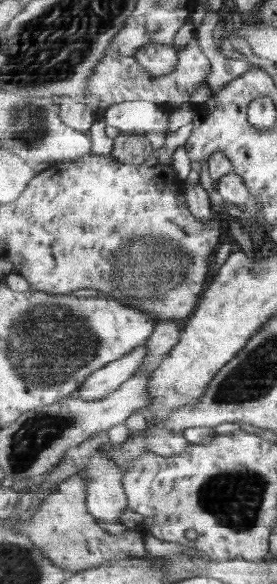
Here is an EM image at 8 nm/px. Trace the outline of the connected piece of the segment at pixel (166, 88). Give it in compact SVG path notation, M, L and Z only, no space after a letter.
M197 37L178 53L179 62L176 69L161 76L146 72L143 64L139 64L139 60L134 56L125 56L121 53L117 56L105 55L90 78L90 88L84 103L96 112L97 109L109 109L123 101L151 101L169 108L191 102L193 92L201 86L201 82L207 83L209 73L212 71L212 62L202 49L200 38Z

